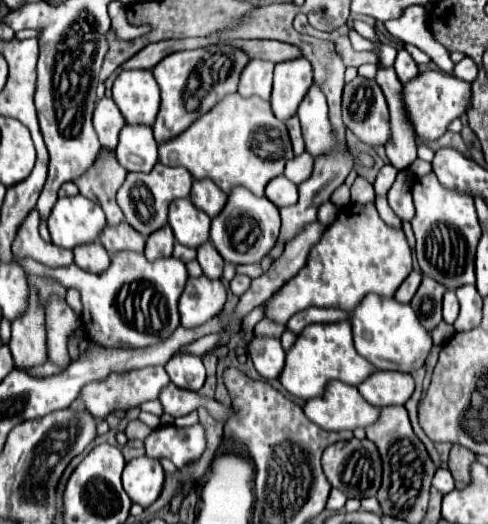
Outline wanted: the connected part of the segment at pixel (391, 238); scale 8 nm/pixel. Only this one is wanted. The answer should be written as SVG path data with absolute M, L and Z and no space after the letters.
M349 204L349 206L341 208L337 220L323 232L321 240L311 246L311 252L307 256L307 264L299 270L299 274L293 276L279 292L275 292L275 296L271 300L267 300L263 304L265 318L285 326L287 320L295 312L301 312L301 310L311 308L311 306L339 308L351 316L353 310L361 304L361 300L371 292L385 296L385 298L393 298L397 288L401 286L401 282L409 276L409 272L411 272L411 248L405 240L403 230L387 226L381 220L381 216L377 214L375 204L367 204L367 206Z

